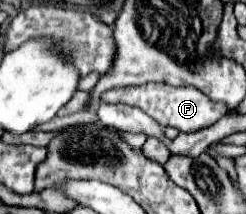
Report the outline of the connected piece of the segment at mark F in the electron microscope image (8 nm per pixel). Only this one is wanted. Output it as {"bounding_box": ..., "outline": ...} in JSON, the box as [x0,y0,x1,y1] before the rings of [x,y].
{"bounding_box":[101,83,229,133],"outline":[[[145,83],[139,87],[119,87],[109,89],[101,95],[103,103],[127,103],[131,107],[139,107],[149,117],[153,117],[161,127],[175,127],[181,133],[193,133],[205,127],[211,127],[217,123],[223,115],[229,113],[229,107],[225,103],[211,101],[207,95],[203,95],[195,87],[173,87],[163,83]]]}

